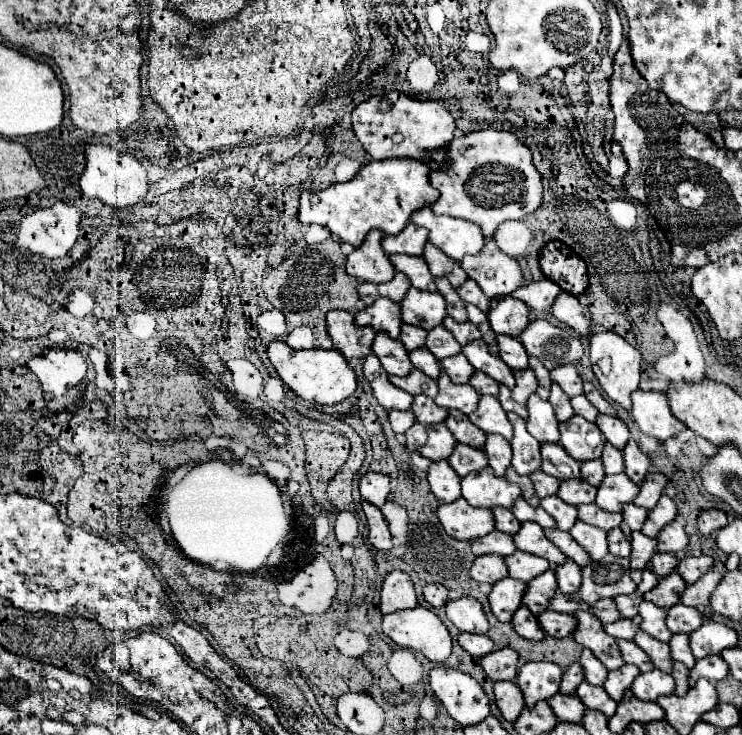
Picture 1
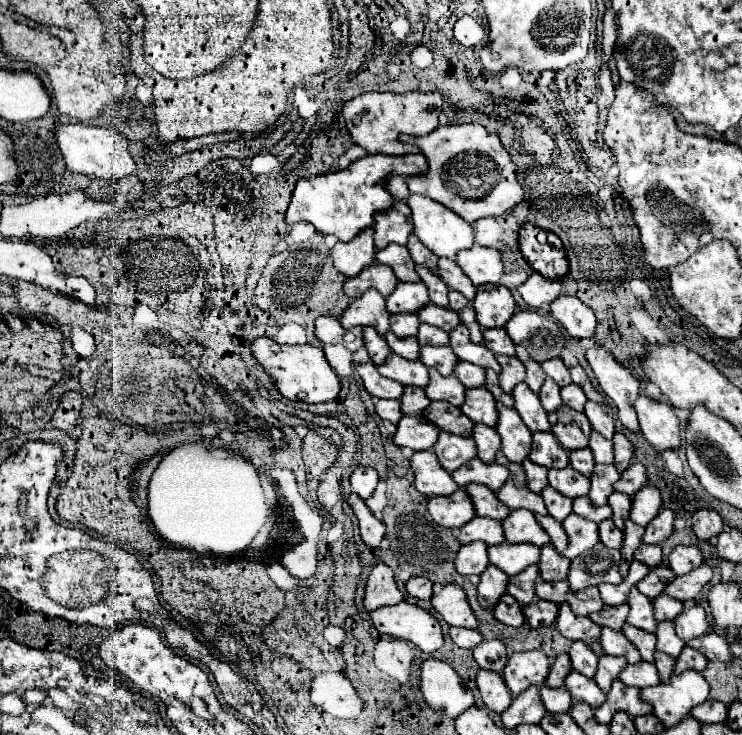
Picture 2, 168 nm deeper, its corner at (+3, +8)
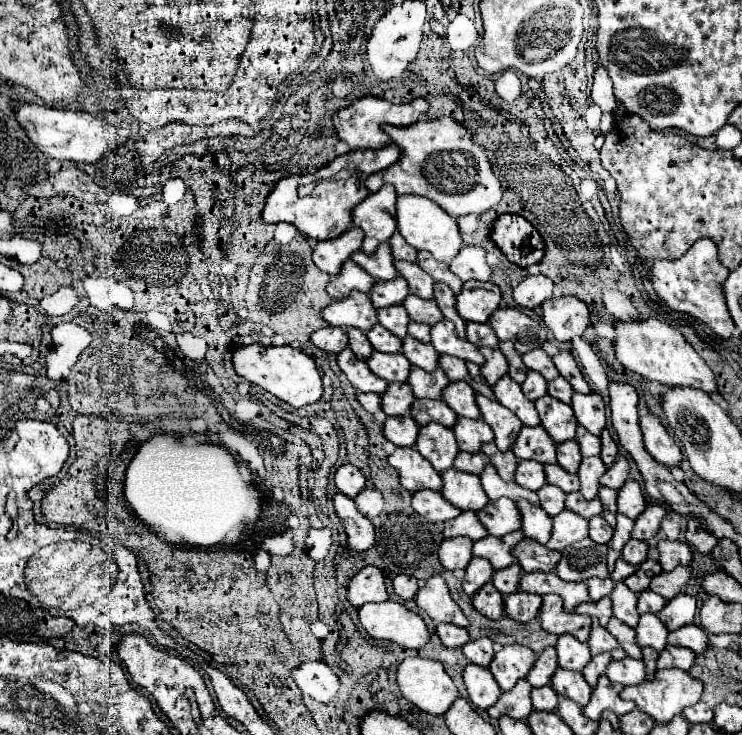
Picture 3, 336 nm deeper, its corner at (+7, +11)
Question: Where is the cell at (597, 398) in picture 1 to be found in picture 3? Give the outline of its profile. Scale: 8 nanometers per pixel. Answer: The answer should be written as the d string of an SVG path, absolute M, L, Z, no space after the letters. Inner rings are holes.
M560 350L558 354L552 356L552 362L558 368L560 376L566 378L576 392L580 392L580 394L588 394L590 392L586 380L582 378L582 372L580 372L580 368L578 368L578 364L576 364L576 360L574 360L574 356L570 352Z

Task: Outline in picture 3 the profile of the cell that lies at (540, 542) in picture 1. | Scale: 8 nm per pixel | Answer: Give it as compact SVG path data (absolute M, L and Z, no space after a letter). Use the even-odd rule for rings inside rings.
M498 498L494 502L490 500L482 510L476 512L476 516L492 536L504 536L520 530L520 512L516 502L510 498Z

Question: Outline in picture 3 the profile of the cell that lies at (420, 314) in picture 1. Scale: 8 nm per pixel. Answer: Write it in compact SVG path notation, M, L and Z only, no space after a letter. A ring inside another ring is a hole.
M396 276L394 280L378 280L378 282L374 282L368 296L370 296L374 308L402 304L402 300L408 296L408 284L404 284L402 276Z

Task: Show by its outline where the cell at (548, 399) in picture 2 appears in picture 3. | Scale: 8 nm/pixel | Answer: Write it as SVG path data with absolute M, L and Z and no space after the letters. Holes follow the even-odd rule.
M528 370L526 372L526 380L522 384L522 392L524 392L524 396L528 400L538 400L540 396L546 394L546 380L538 372Z

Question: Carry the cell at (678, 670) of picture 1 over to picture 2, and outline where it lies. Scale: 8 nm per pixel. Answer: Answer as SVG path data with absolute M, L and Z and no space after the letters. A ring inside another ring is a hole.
M656 651L654 653L654 665L658 667L658 673L660 673L660 679L662 679L662 683L668 683L668 679L672 677L672 673L674 673L674 665L676 665L676 659L674 657L670 657L670 655L664 655L664 653L660 653L660 651Z

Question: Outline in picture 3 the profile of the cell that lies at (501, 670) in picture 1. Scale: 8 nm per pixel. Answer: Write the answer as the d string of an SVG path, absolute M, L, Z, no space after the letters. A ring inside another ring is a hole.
M478 638L478 640L470 640L468 644L462 646L464 656L478 666L488 666L492 662L494 650L492 650L492 640L488 638Z

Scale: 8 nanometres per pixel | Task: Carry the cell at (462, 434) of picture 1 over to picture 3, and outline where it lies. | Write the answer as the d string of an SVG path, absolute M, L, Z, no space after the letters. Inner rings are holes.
M414 400L410 414L412 414L412 418L416 420L418 426L438 422L446 428L452 428L452 424L458 418L456 412L452 412L452 408L448 408L444 404L444 400Z

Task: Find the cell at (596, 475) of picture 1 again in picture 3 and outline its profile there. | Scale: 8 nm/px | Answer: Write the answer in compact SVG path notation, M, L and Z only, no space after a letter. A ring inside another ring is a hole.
M566 440L556 444L556 456L558 456L558 464L566 470L566 472L576 472L576 468L580 466L580 448L576 444L576 440Z

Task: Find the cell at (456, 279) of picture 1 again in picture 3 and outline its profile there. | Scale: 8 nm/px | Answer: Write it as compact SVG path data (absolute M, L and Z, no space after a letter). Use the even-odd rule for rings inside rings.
M394 232L388 244L390 244L390 248L392 248L392 256L394 256L396 260L416 262L416 248L412 248L412 246L400 236L400 232Z

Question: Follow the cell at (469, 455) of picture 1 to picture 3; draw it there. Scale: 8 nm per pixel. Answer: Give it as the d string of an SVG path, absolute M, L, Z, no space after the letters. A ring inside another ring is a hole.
M426 424L418 430L418 440L414 448L438 470L444 472L452 468L452 462L456 454L460 452L456 448L456 438L450 428L444 428L440 424Z

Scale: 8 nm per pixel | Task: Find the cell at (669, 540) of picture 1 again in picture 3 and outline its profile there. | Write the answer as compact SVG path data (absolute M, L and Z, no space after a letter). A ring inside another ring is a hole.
M648 504L646 510L636 518L636 524L634 524L634 530L632 530L632 538L650 540L658 532L664 514L666 514L666 510L660 504Z

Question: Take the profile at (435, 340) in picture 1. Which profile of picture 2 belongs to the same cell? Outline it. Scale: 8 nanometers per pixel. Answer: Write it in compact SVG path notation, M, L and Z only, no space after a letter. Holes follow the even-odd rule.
M422 323L420 325L420 331L418 331L418 341L422 345L448 345L448 333L434 327L434 325L428 325L428 323Z

